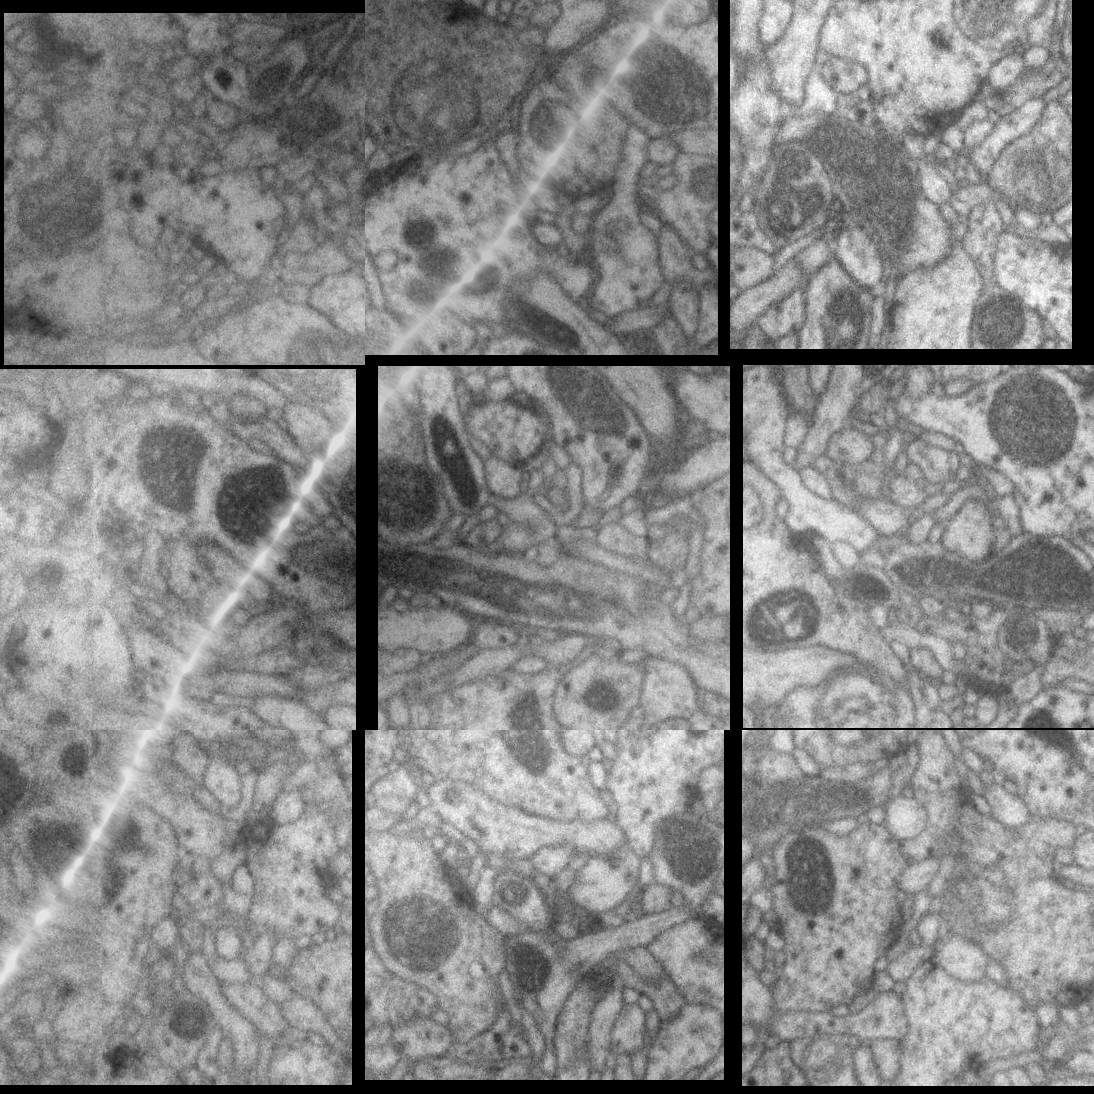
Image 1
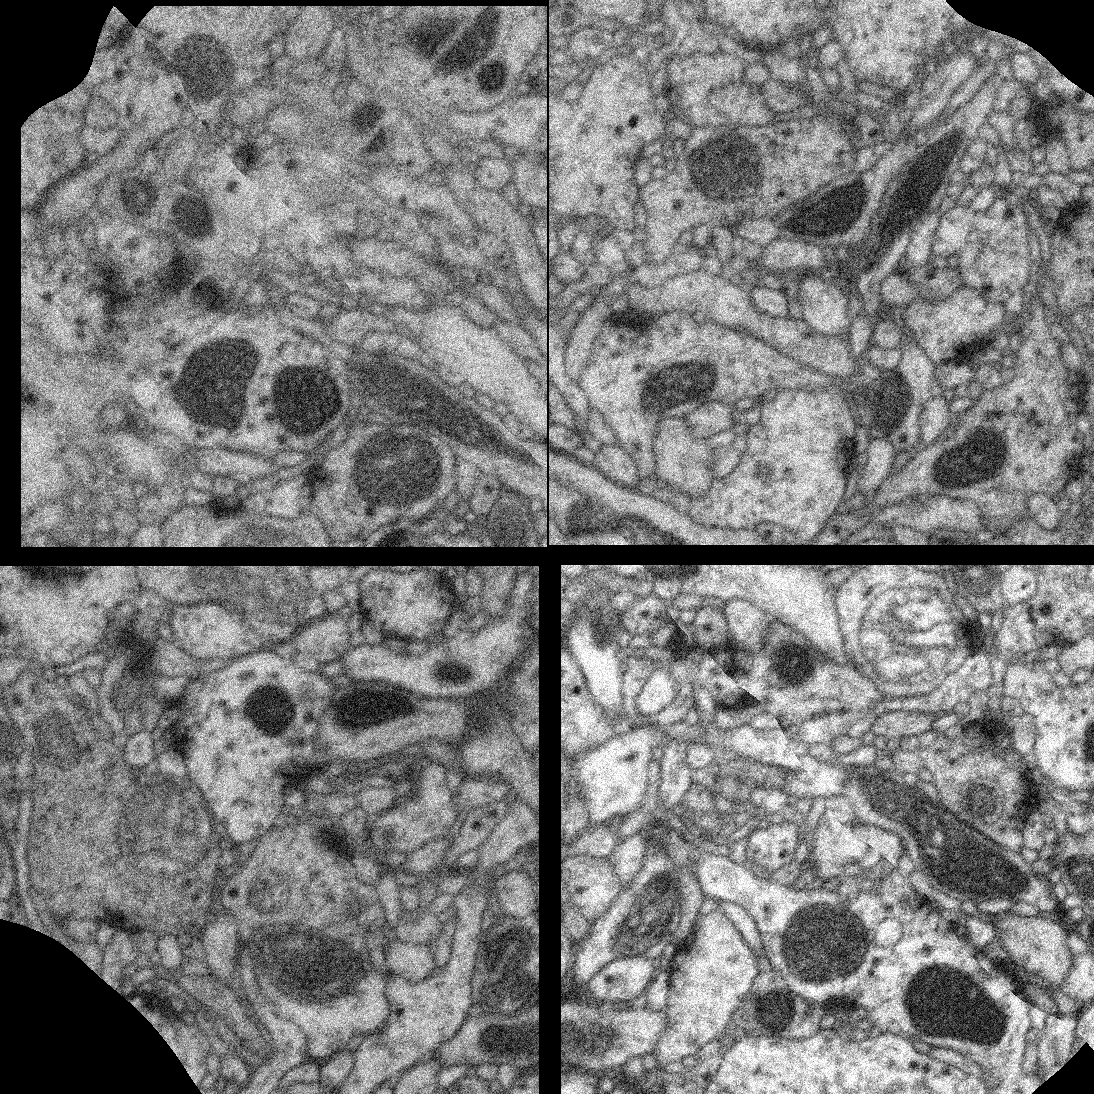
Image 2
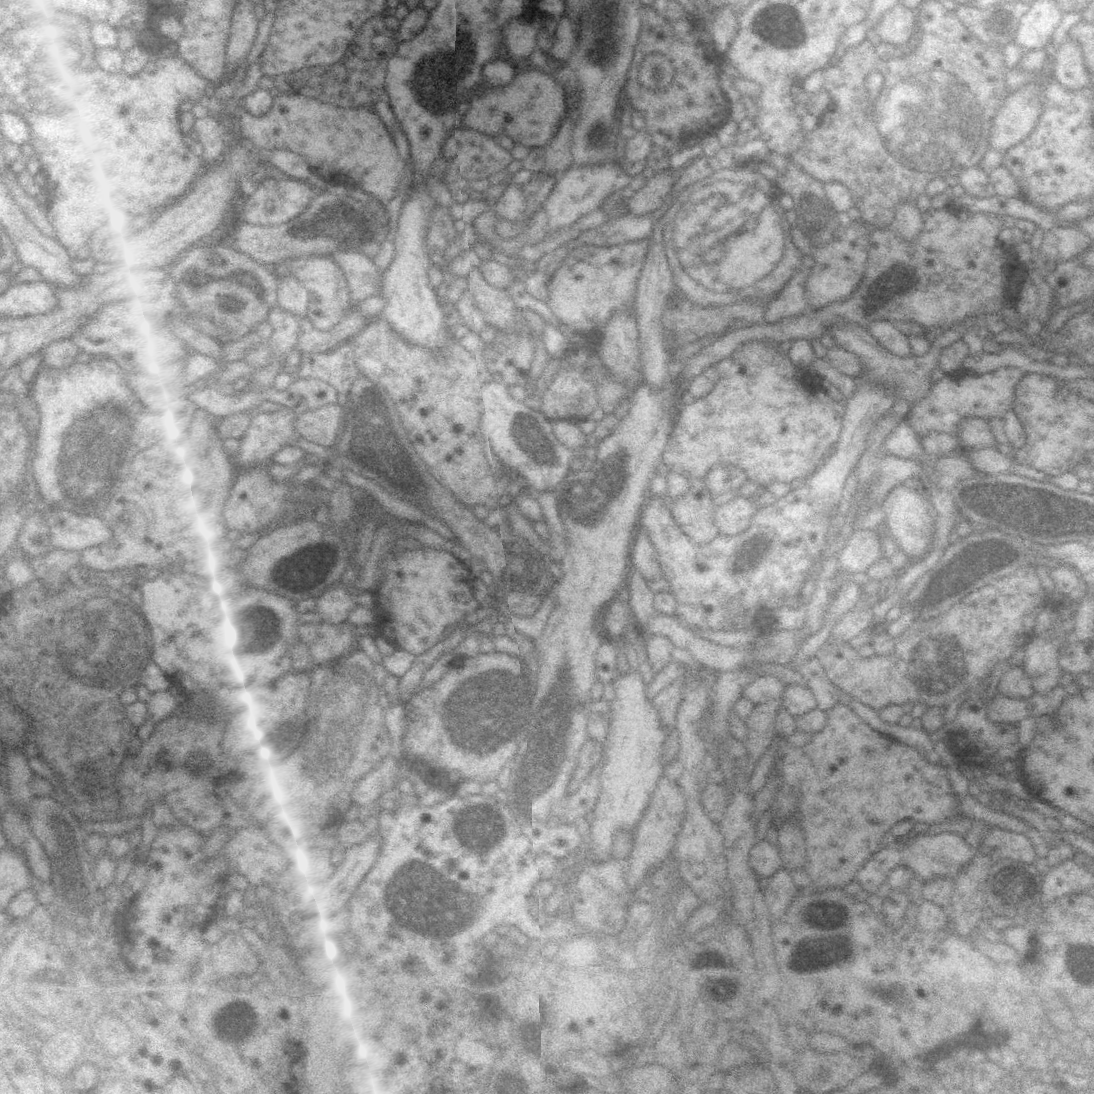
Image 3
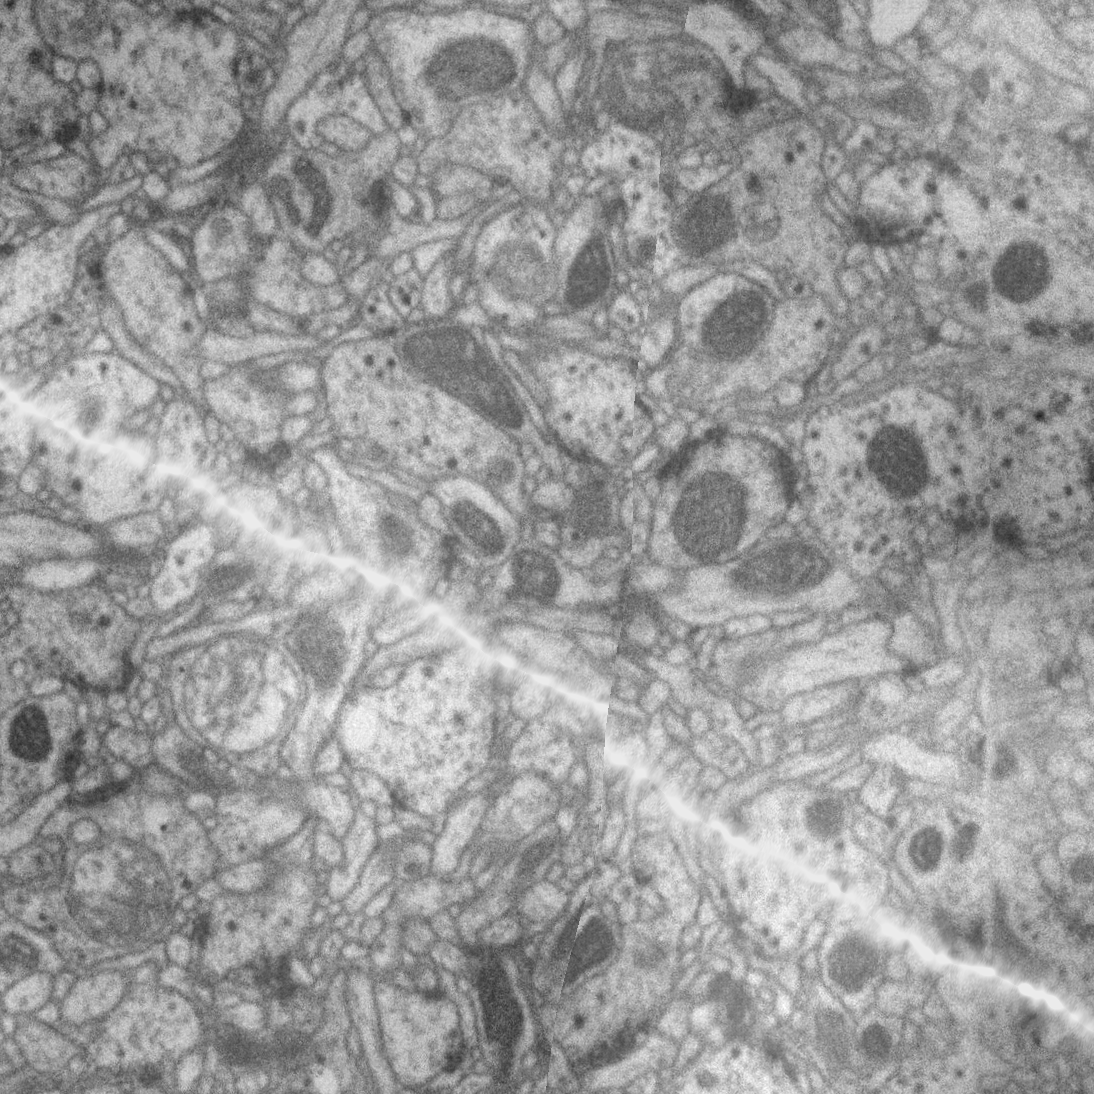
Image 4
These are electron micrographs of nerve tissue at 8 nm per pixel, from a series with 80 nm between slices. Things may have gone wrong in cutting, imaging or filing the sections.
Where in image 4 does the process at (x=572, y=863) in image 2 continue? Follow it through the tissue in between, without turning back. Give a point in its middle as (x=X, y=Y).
(x=218, y=245)

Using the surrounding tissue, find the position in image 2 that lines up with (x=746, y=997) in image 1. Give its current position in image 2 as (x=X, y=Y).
(x=1001, y=318)

